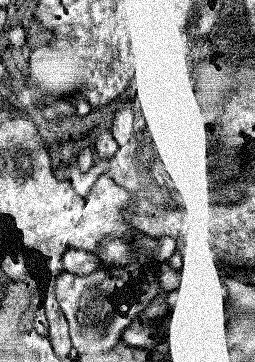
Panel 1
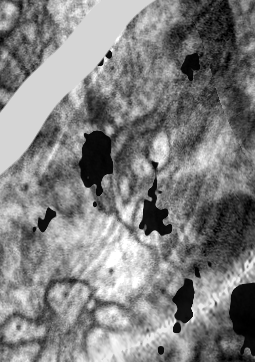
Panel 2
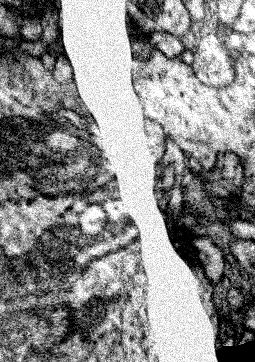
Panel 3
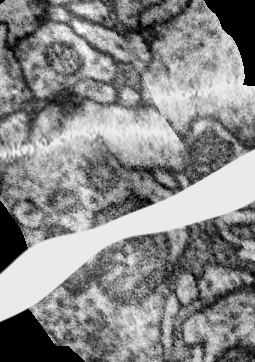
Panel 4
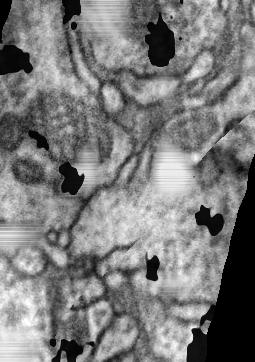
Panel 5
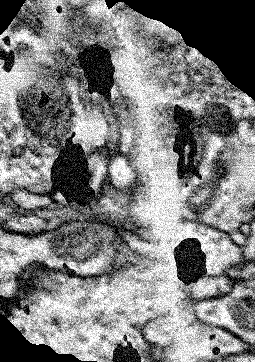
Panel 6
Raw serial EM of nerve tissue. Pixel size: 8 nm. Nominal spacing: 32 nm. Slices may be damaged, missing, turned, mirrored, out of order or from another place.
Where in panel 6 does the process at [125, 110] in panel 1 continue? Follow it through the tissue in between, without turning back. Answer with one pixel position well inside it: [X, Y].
[123, 178]

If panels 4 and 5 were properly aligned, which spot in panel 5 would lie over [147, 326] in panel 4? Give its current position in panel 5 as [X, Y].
[63, 72]

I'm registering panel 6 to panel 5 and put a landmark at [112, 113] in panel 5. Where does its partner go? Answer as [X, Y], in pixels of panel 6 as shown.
[129, 182]

